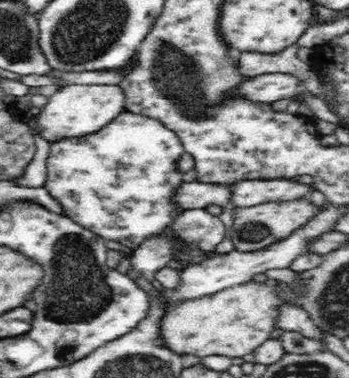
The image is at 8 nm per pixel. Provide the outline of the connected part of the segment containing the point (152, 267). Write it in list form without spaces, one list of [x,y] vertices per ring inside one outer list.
[[[203,208],[184,209],[170,222],[165,233],[146,238],[146,242],[136,248],[135,253],[128,259],[134,270],[144,275],[149,281],[155,280],[155,273],[165,268],[178,254],[191,250],[212,251],[224,240],[226,226],[214,215]]]

